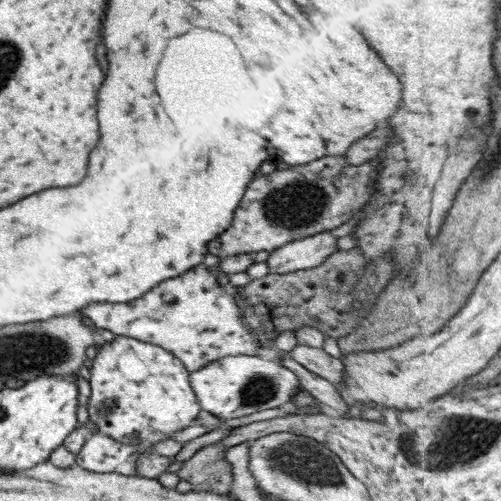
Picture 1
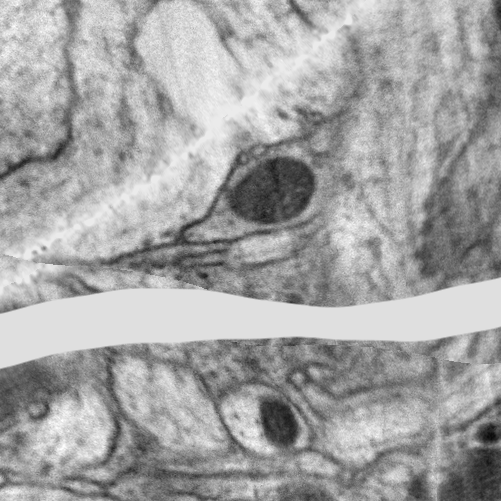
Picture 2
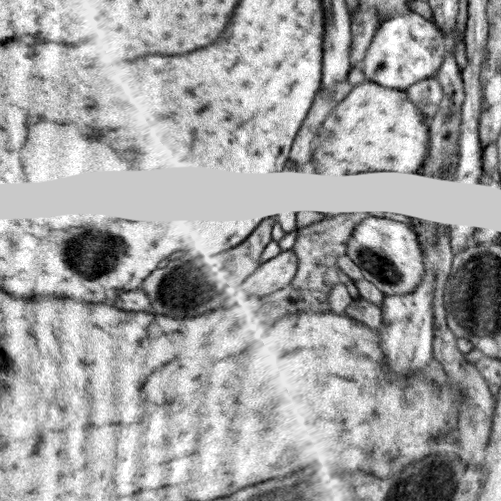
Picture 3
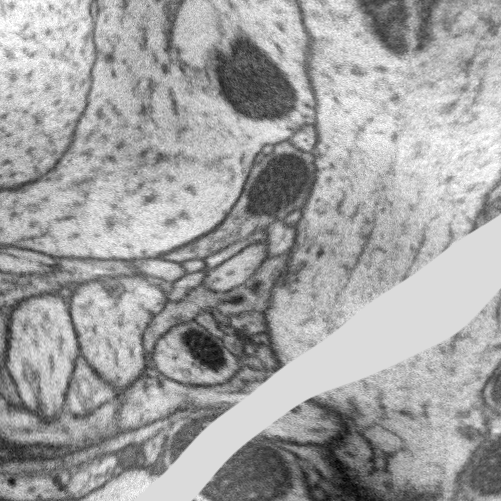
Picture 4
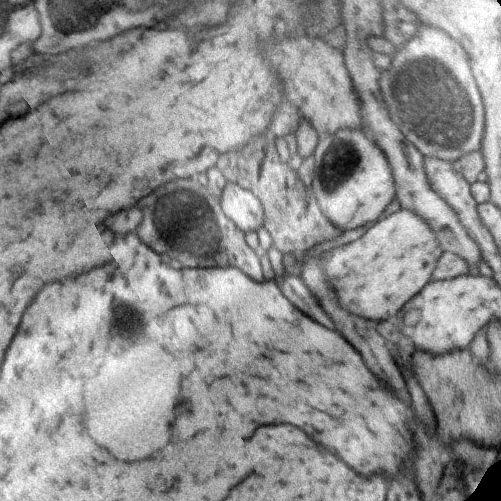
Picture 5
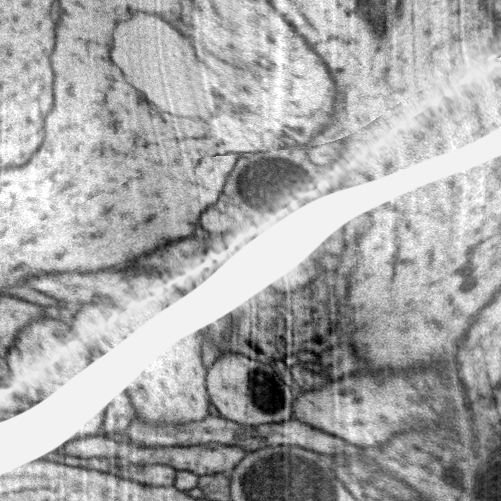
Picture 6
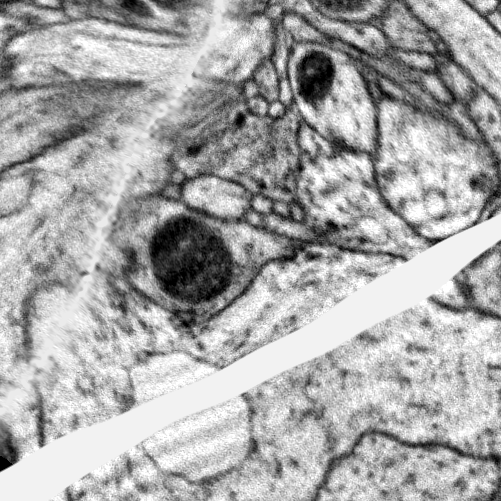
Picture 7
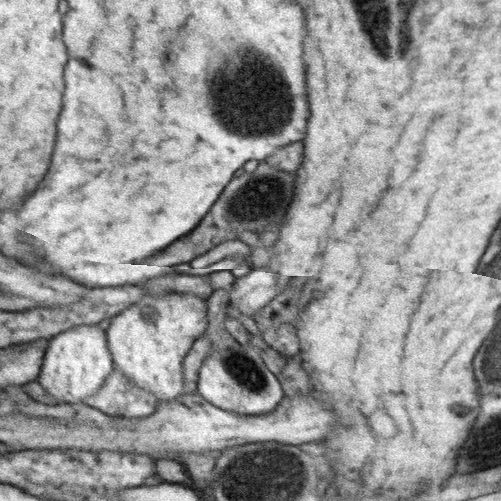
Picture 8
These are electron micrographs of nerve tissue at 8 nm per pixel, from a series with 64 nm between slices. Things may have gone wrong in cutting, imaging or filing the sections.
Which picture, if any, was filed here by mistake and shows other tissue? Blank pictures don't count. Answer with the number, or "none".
none

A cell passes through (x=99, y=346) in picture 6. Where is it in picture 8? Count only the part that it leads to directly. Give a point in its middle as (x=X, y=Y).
(x=148, y=339)

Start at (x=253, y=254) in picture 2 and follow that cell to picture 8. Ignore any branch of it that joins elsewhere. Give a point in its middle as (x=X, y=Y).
(x=249, y=293)

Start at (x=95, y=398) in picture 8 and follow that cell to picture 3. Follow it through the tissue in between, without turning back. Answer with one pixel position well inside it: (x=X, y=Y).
(x=426, y=91)

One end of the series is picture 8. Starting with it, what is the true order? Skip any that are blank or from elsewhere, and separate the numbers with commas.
8, 4, 3, 5, 6, 2, 7, 1

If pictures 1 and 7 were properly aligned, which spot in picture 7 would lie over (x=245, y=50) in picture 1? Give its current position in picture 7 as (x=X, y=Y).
(x=119, y=404)

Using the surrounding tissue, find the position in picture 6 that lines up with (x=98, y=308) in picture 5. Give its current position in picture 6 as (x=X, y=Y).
(x=267, y=104)

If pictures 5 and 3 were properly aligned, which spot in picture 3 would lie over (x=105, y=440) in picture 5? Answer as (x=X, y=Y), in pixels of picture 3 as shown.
(x=27, y=145)

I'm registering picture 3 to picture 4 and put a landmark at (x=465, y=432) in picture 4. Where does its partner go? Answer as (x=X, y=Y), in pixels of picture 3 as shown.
(x=388, y=462)

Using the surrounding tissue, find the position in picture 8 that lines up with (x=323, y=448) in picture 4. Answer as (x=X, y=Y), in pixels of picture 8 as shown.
(x=335, y=443)

